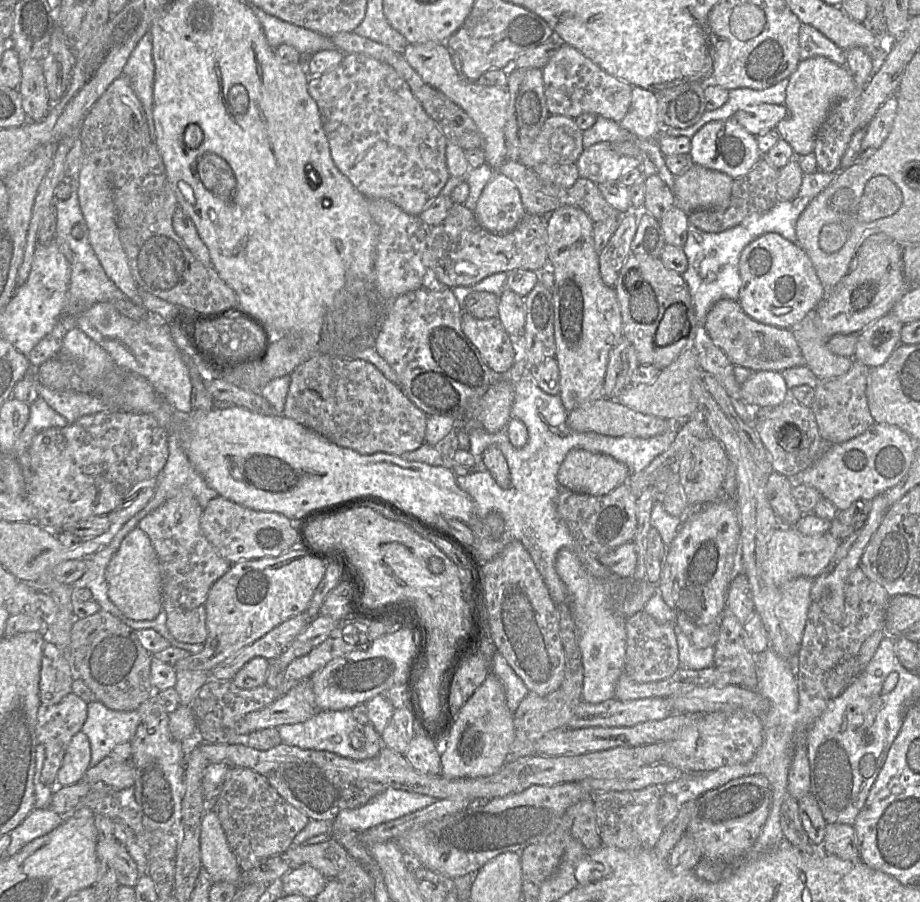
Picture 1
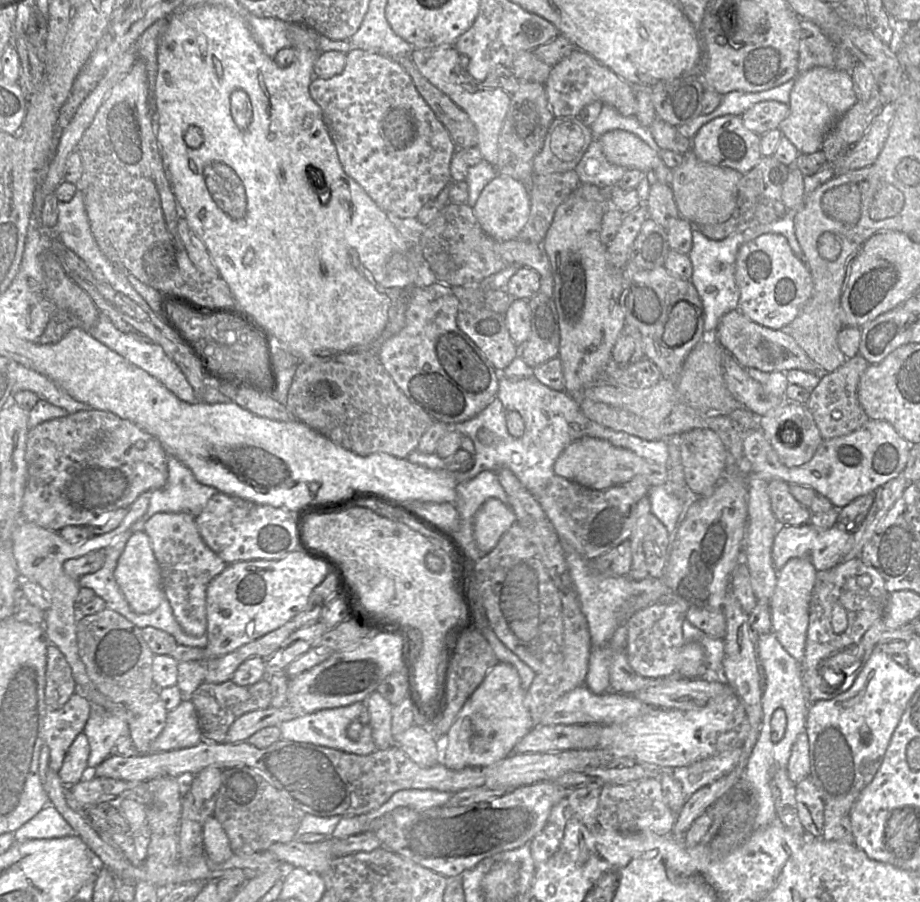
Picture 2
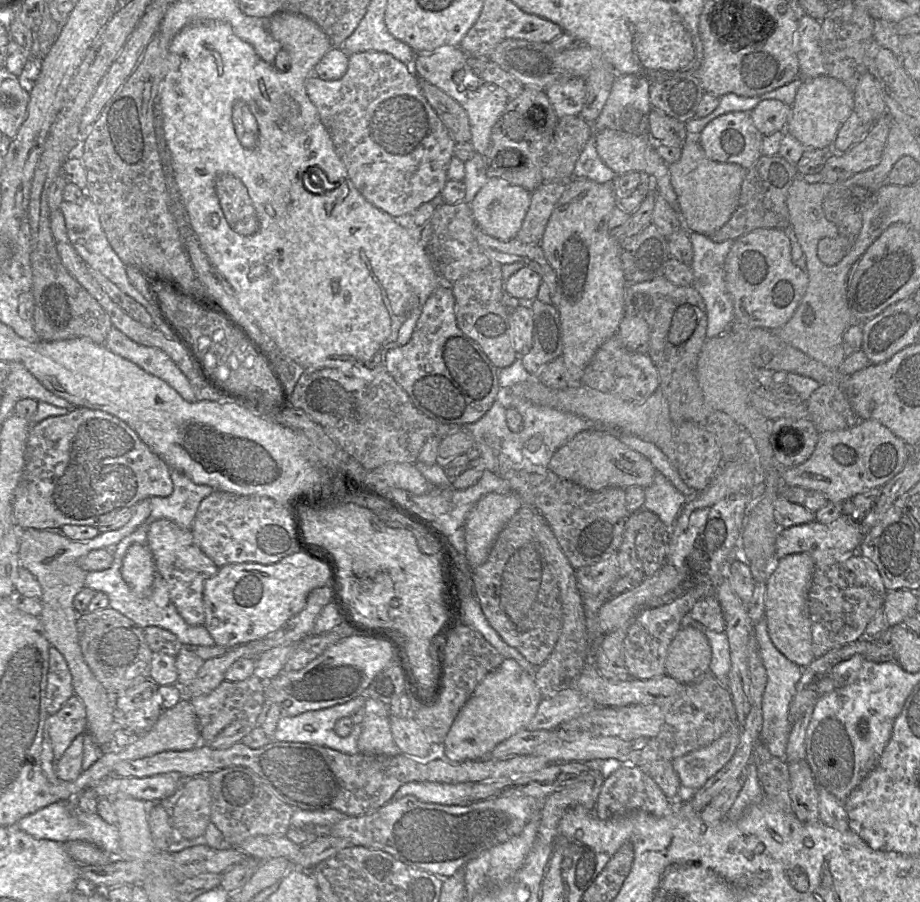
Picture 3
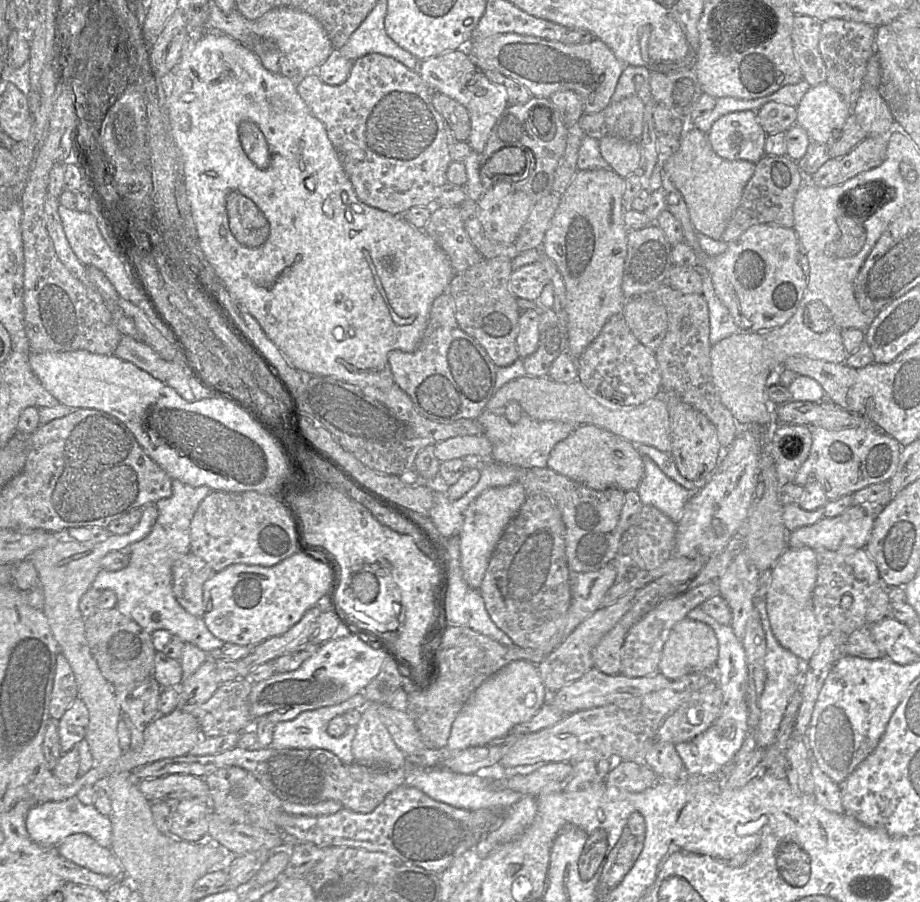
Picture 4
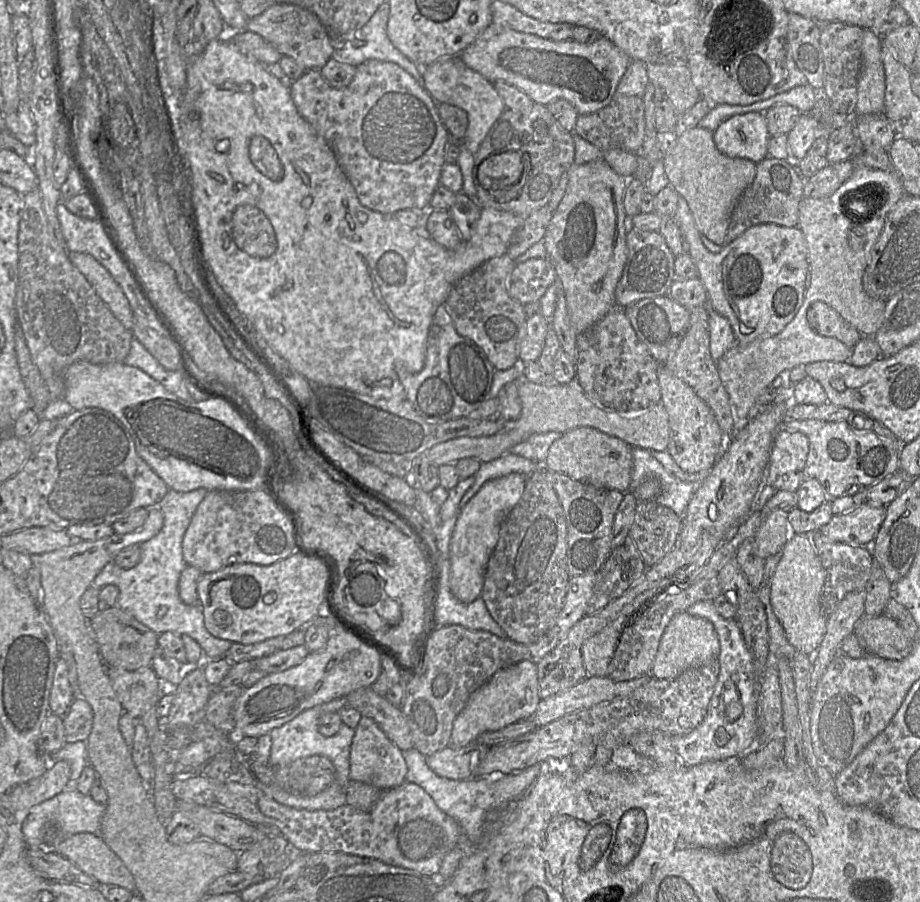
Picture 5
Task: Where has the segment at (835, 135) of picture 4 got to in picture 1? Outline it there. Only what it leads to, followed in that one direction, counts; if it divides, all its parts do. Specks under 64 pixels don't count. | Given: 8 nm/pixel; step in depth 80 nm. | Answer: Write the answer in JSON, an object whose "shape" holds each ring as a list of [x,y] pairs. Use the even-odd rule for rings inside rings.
{"shape":[[[822,56],[799,62],[796,71],[788,78],[784,103],[786,116],[775,127],[780,139],[790,145],[795,157],[812,153],[816,133],[833,104],[849,97],[855,89],[855,81],[845,65],[838,65]]]}

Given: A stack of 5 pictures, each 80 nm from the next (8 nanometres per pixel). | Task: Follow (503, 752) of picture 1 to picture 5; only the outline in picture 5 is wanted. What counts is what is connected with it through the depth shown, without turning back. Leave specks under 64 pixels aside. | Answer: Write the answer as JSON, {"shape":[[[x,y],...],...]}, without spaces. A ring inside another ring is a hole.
{"shape":[[[528,660],[502,668],[482,686],[471,693],[462,711],[453,722],[451,747],[463,747],[475,741],[486,731],[497,731],[519,720],[529,719],[541,700],[537,665]]]}

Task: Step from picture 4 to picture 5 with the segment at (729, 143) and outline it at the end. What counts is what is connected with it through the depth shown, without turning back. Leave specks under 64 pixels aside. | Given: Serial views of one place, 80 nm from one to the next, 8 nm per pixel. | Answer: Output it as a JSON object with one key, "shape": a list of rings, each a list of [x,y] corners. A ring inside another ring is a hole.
{"shape":[[[757,111],[734,115],[713,131],[714,142],[722,154],[731,158],[745,158],[756,164],[768,156],[770,137],[765,116]]]}

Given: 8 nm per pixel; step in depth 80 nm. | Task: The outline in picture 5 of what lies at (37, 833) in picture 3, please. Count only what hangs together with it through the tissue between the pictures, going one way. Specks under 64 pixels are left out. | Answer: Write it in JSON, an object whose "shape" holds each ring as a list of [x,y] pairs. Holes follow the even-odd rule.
{"shape":[[[74,786],[68,787],[57,795],[31,807],[28,816],[22,823],[22,833],[29,848],[47,847],[47,837],[53,829],[57,839],[81,833],[100,835],[101,818],[106,811],[107,804],[96,802],[90,794],[84,795]]]}

